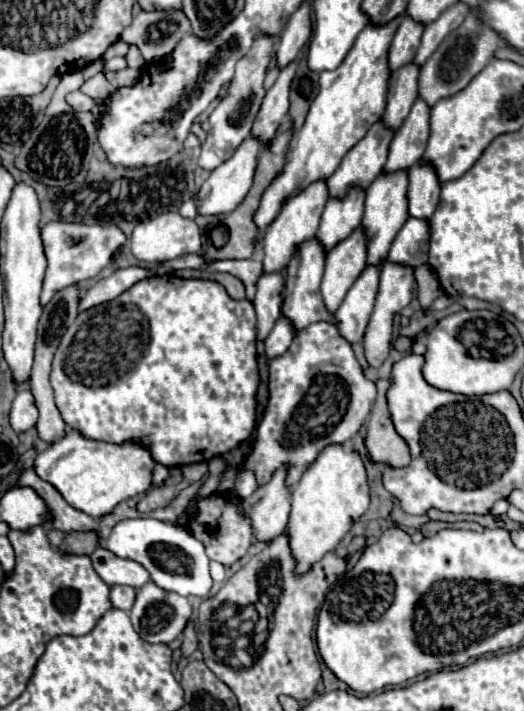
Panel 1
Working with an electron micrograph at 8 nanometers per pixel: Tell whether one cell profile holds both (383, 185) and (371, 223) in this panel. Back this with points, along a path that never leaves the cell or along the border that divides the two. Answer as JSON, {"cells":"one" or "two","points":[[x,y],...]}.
{"cells":"one","points":[[380,203]]}

